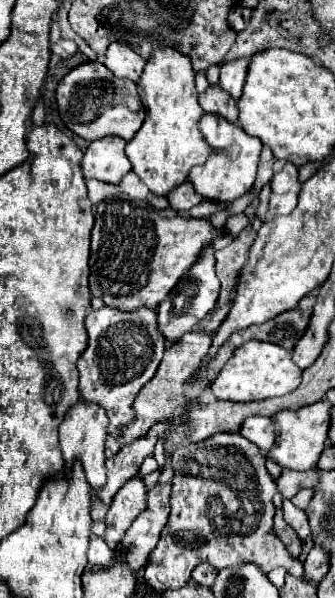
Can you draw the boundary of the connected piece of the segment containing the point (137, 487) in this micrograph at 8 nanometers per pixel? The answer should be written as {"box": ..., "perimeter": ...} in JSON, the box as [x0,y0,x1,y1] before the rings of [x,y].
{"box":[106,475,148,549],"perimeter":[[[134,475],[116,495],[106,515],[106,543],[116,549],[118,541],[122,541],[124,533],[132,525],[132,521],[146,509],[148,505],[148,489],[142,475]]]}

